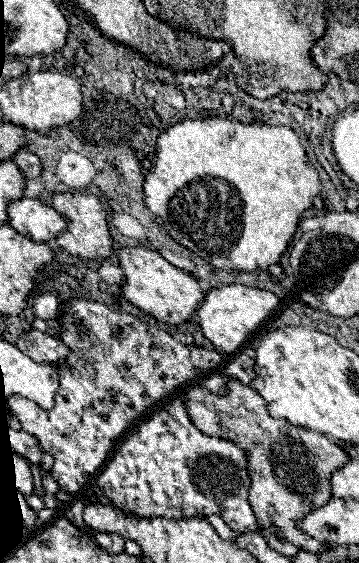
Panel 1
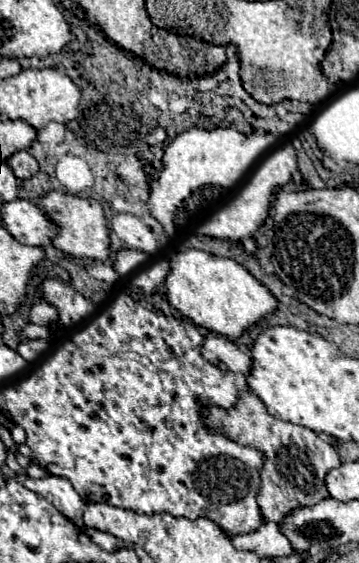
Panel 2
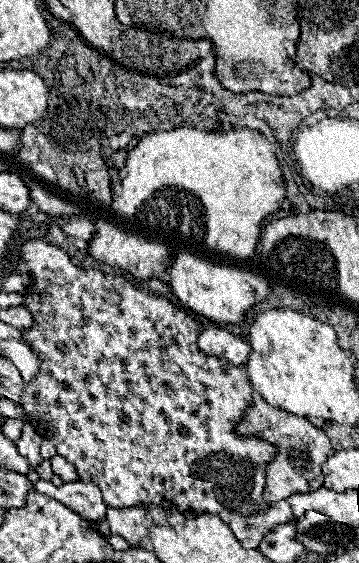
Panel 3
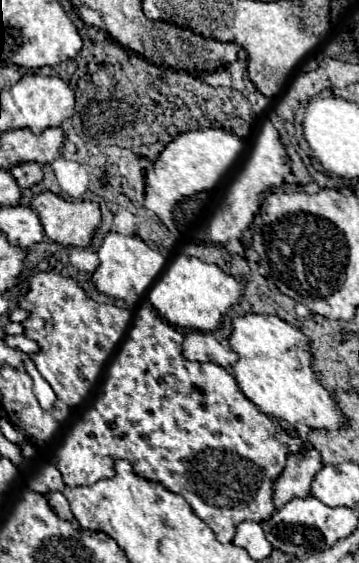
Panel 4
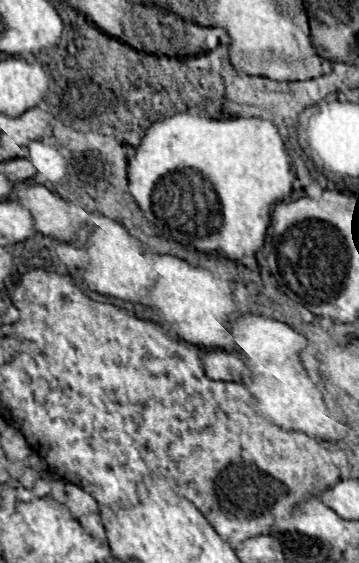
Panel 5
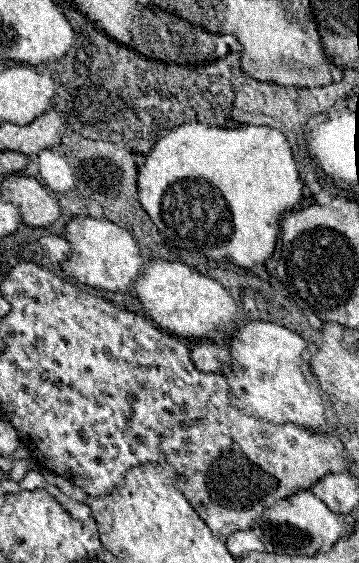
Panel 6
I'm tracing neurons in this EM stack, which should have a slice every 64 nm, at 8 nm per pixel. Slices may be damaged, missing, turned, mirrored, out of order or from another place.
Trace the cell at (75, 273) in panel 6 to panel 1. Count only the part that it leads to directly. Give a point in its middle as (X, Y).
(152, 285)

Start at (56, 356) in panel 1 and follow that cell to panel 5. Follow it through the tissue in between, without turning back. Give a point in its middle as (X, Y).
(13, 346)

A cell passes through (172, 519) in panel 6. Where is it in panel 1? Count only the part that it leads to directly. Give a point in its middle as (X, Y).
(189, 553)

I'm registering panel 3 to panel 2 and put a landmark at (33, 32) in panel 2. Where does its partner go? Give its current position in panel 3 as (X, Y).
(12, 32)

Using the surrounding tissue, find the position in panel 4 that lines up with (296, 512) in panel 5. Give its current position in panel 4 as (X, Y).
(280, 499)

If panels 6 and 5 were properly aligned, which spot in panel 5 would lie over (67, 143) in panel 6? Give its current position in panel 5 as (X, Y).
(58, 136)

